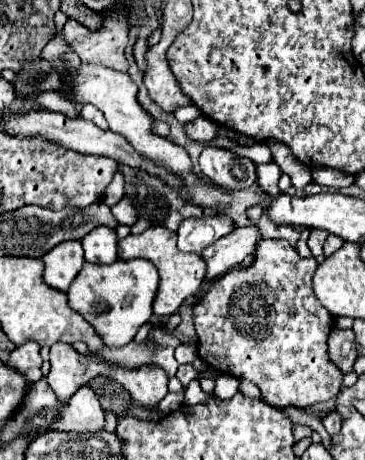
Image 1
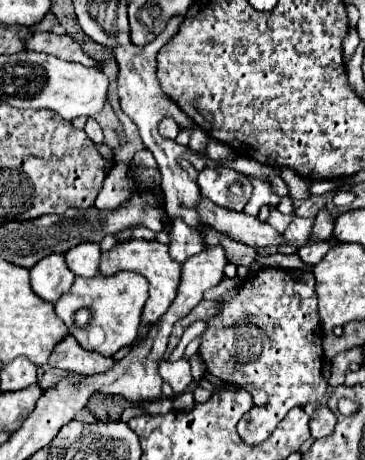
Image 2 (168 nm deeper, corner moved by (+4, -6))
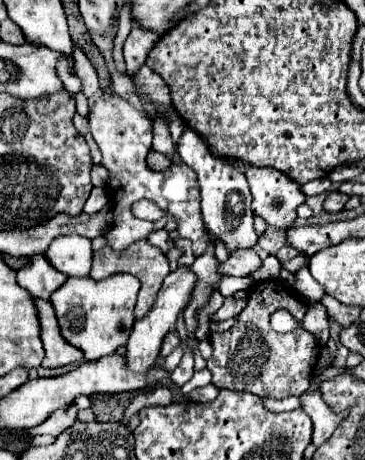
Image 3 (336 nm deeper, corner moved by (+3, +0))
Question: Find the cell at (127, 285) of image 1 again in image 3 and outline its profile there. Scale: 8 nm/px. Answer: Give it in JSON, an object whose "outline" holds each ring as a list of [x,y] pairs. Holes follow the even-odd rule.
{"outline":[[[117,273],[103,281],[93,281],[89,277],[71,277],[65,281],[65,285],[61,285],[61,289],[57,289],[57,293],[53,293],[49,301],[55,307],[63,339],[83,351],[87,361],[97,361],[127,345],[135,323],[133,307],[137,301],[137,291],[139,281],[129,273]]]}

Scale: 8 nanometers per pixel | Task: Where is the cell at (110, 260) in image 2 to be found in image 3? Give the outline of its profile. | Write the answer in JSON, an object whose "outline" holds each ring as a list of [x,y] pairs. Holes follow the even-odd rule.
{"outline":[[[137,241],[135,245],[131,245],[125,251],[113,251],[113,249],[109,249],[105,245],[103,249],[93,253],[93,267],[89,271],[89,277],[97,281],[97,279],[105,279],[105,277],[115,275],[115,273],[131,273],[141,281],[139,301],[137,301],[137,307],[135,307],[135,319],[141,319],[151,309],[151,305],[153,305],[155,297],[157,297],[157,291],[161,287],[161,281],[169,273],[169,263],[167,263],[167,257],[157,247],[149,245],[147,241]]]}

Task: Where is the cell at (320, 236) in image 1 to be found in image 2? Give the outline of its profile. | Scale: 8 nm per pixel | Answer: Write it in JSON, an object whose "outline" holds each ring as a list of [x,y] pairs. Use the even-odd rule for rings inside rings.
{"outline":[[[320,211],[316,217],[314,217],[314,227],[310,231],[310,237],[308,239],[318,239],[318,241],[328,241],[332,237],[332,215],[328,211]]]}

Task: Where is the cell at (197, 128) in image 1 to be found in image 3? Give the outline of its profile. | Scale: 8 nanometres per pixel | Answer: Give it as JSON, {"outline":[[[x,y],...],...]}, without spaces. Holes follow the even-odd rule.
{"outline":[[[237,161],[233,165],[241,167],[243,173],[247,175],[247,181],[249,181],[249,187],[251,187],[251,193],[253,193],[253,203],[251,203],[253,215],[263,217],[275,229],[283,229],[283,231],[291,229],[293,223],[295,223],[295,219],[297,219],[297,207],[305,203],[305,193],[301,191],[299,183],[289,181],[289,177],[285,177],[277,169],[269,169],[269,167],[257,169],[257,167],[245,165],[243,161]]]}

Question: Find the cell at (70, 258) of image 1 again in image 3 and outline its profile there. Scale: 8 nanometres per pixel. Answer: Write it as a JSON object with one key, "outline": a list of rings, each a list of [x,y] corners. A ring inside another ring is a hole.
{"outline":[[[33,255],[31,263],[17,271],[17,283],[29,291],[33,297],[49,299],[53,291],[57,291],[67,277],[57,273],[43,255]]]}

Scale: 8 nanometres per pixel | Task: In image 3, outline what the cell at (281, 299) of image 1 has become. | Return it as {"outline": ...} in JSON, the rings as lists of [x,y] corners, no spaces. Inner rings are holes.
{"outline":[[[277,281],[257,283],[249,291],[249,303],[241,311],[239,323],[225,333],[211,333],[209,341],[213,345],[213,355],[207,361],[207,369],[213,375],[213,385],[219,389],[273,399],[305,393],[319,355],[319,345],[303,327],[295,327],[289,333],[273,331],[269,317],[279,309],[287,309],[297,321],[301,321],[305,315],[305,303],[287,293]]]}

